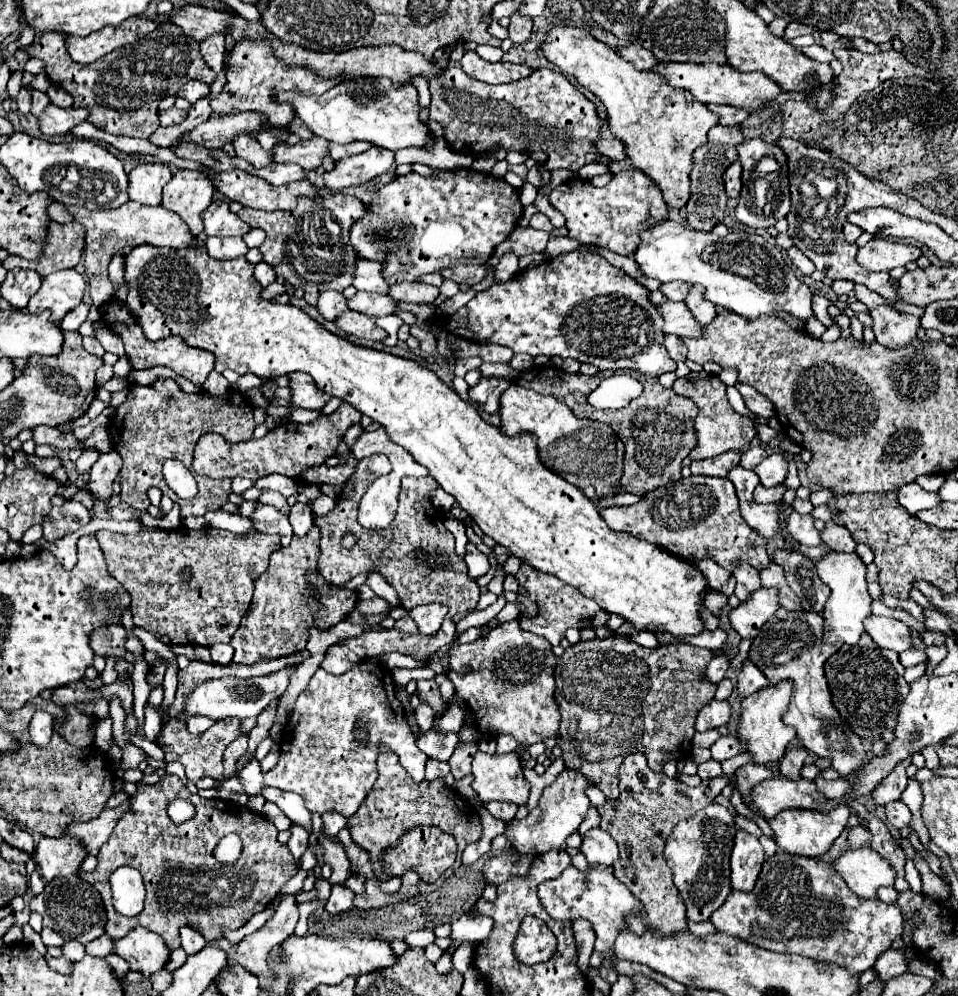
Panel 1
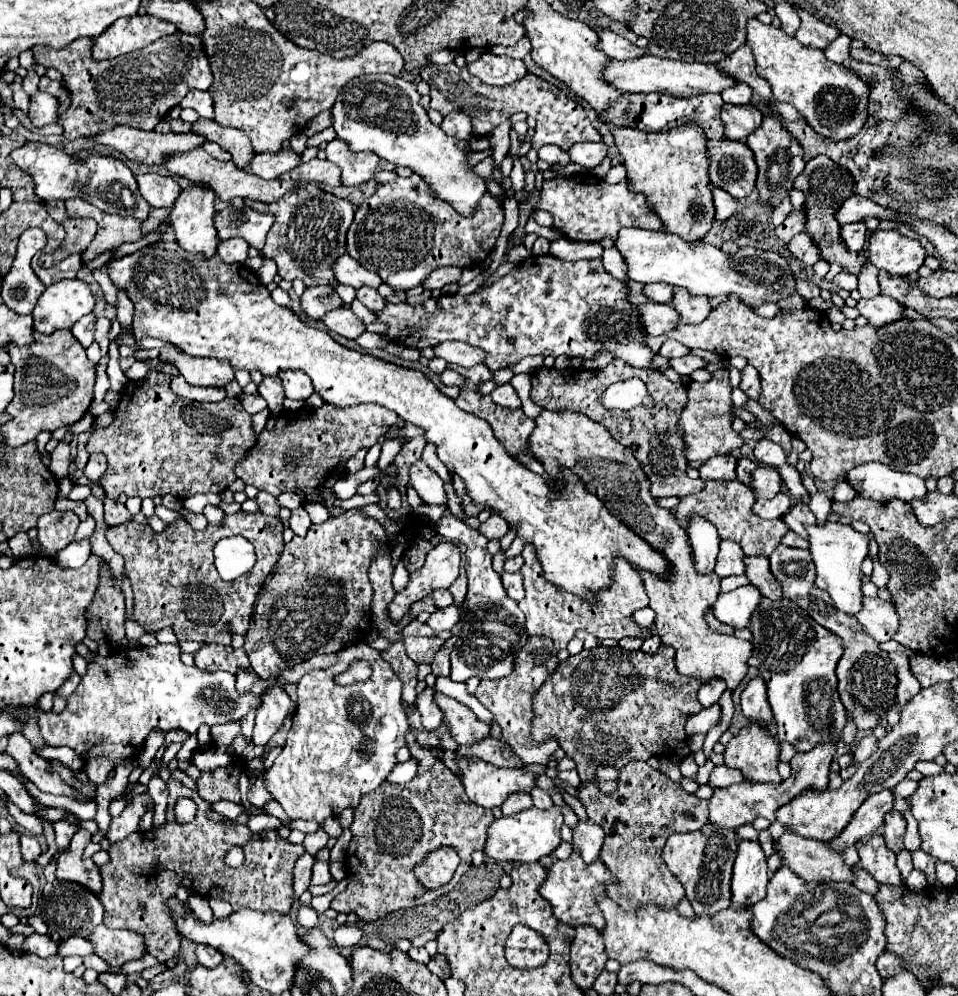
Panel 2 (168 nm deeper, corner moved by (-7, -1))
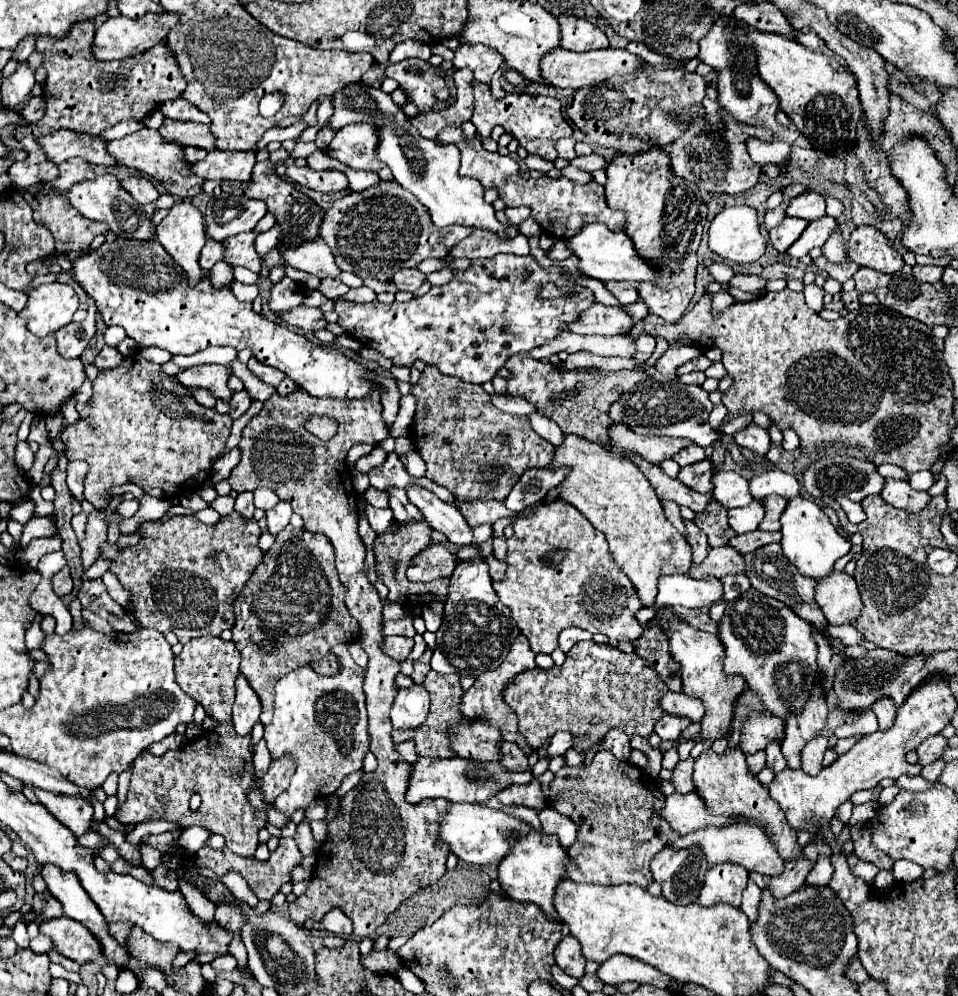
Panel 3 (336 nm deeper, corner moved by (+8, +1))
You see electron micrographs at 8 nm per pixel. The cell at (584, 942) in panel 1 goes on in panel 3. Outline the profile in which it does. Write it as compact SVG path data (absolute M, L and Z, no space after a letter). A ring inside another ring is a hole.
M565 935L559 941L555 947L555 961L571 977L579 979L585 973L585 957L581 955L581 945L573 939L573 935Z

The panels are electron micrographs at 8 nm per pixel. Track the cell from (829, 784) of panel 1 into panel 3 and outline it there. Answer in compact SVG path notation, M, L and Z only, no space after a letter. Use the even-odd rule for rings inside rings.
M819 735L815 739L811 739L805 747L803 747L803 753L801 753L801 769L809 775L817 775L823 767L821 767L821 761L823 761L823 755L827 751L827 737Z

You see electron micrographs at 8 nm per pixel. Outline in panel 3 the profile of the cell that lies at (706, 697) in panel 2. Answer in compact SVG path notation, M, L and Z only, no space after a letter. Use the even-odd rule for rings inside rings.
M667 691L665 699L661 701L661 707L665 709L665 713L669 715L679 715L679 717L687 717L693 723L701 721L705 715L705 705L701 699L697 697L687 697L685 693L673 693Z

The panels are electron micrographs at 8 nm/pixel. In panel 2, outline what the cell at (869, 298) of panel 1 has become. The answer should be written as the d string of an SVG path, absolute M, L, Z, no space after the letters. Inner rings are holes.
M866 263L866 265L860 269L860 275L858 275L858 291L860 291L862 297L866 297L866 299L880 295L878 269L876 269L874 265Z

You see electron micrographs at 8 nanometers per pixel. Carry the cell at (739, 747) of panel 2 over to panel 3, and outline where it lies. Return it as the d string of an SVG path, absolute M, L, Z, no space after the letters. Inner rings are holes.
M729 747L723 755L711 749L703 751L695 761L693 781L701 797L705 797L705 803L709 805L709 809L713 809L713 813L721 813L729 817L739 815L747 821L755 821L759 827L769 825L773 831L771 841L777 845L777 851L785 861L801 855L801 847L797 845L797 831L789 827L789 823L785 821L785 815L781 813L781 807L771 799L769 789L757 779L757 775L749 771L749 765L745 761L745 753L741 751L741 747Z

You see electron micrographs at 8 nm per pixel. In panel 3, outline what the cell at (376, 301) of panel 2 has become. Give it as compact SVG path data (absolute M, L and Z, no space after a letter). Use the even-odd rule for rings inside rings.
M323 279L321 281L321 293L325 293L329 299L335 299L335 297L341 297L349 291L349 287L345 283L341 283L339 279Z

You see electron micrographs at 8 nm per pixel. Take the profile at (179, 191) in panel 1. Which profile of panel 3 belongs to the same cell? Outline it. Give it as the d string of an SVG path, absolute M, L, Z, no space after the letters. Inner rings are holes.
M177 201L155 229L159 243L187 271L191 285L195 285L205 273L199 265L199 255L207 243L199 209L189 201Z

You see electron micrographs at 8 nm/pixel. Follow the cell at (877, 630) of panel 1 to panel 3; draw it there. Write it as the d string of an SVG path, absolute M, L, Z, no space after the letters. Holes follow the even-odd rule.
M835 571L829 581L817 581L815 597L831 625L851 625L863 609L857 583L847 573Z

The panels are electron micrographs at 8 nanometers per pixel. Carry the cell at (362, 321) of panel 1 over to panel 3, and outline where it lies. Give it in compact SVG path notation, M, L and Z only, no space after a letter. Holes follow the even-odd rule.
M299 305L293 311L287 313L279 313L279 317L291 325L297 327L301 331L319 331L327 327L327 321L323 317L323 311L319 307L307 307L307 305Z

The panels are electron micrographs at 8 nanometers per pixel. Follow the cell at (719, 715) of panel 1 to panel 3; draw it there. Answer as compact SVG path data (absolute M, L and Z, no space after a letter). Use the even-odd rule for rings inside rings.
M665 715L661 721L657 721L657 729L655 733L661 739L677 739L681 735L681 731L685 731L691 725L689 719L685 717L677 717L677 715Z

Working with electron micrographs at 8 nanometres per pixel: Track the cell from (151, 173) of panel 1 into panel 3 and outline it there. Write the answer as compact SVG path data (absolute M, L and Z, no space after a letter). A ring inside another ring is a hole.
M127 177L121 181L121 185L133 195L135 201L139 203L153 203L159 197L157 187L153 185L151 179L147 177Z

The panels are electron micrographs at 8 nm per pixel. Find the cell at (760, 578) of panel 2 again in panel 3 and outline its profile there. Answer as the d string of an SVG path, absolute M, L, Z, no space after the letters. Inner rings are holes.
M717 547L709 551L709 557L701 565L693 565L691 577L705 579L705 577L725 577L737 575L745 571L743 553L733 547Z

